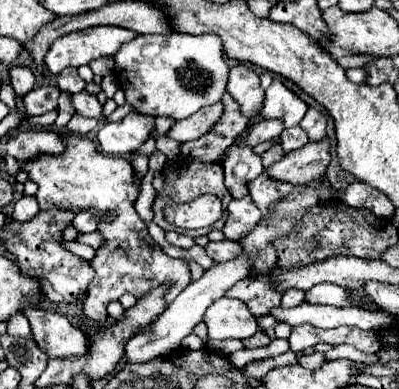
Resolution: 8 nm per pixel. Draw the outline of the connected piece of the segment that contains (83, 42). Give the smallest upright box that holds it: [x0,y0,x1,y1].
[45,26,137,74]

